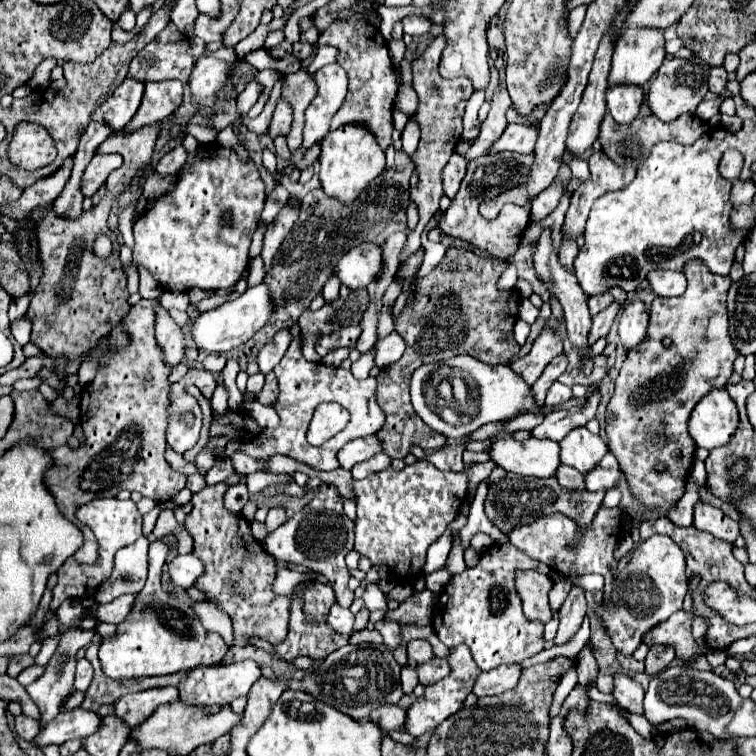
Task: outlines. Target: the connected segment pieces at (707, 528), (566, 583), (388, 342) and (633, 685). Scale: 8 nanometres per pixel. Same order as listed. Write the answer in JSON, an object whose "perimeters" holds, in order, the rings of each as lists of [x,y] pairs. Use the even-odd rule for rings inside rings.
{"perimeters":[[[[705,502],[695,504],[695,516],[693,526],[701,532],[709,532],[725,542],[735,542],[739,536],[739,524],[731,520],[727,514],[723,514],[719,508],[713,508]]],[[[561,578],[555,581],[553,588],[551,588],[551,594],[549,594],[549,602],[551,602],[553,612],[557,612],[561,608],[561,604],[567,598],[572,586],[573,584],[568,578]]],[[[391,332],[387,338],[379,340],[375,344],[375,366],[385,368],[393,362],[397,362],[405,352],[405,342],[397,332]]],[[[615,674],[615,690],[613,696],[617,704],[633,714],[643,714],[643,688],[625,674]]]]}

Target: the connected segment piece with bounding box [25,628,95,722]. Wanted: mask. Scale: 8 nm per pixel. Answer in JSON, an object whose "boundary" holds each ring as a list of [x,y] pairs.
{"boundary":[[[71,628],[71,630],[67,630],[67,632],[61,636],[55,654],[53,654],[51,660],[47,662],[43,676],[37,678],[33,684],[29,684],[29,686],[25,688],[27,694],[31,696],[31,700],[33,700],[39,710],[41,710],[43,722],[53,720],[53,718],[59,714],[59,708],[61,708],[61,704],[65,702],[65,698],[71,694],[71,690],[73,690],[73,678],[75,678],[75,664],[77,664],[75,654],[77,654],[79,648],[89,646],[93,634],[95,634],[95,632],[85,632],[85,630],[81,630],[81,628]]]}

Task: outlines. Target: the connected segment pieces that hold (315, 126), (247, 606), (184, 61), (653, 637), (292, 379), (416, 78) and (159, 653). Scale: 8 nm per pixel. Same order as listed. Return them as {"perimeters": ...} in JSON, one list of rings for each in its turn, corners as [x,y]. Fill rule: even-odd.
{"perimeters":[[[[329,64],[329,66],[321,68],[321,70],[315,74],[315,82],[317,82],[319,90],[317,90],[315,100],[309,104],[309,108],[307,108],[307,112],[305,112],[307,122],[305,122],[303,129],[302,146],[304,148],[311,148],[315,142],[319,142],[321,138],[327,136],[331,118],[333,118],[333,114],[341,108],[341,104],[343,104],[343,100],[345,100],[345,94],[347,94],[347,74],[345,74],[345,70],[343,70],[339,64]]],[[[235,472],[225,482],[205,486],[199,494],[193,494],[193,510],[185,518],[185,528],[195,542],[193,554],[205,564],[205,574],[197,580],[195,586],[201,588],[219,610],[229,614],[233,620],[235,646],[249,644],[249,636],[259,636],[271,644],[281,644],[287,636],[289,604],[293,596],[273,594],[271,584],[277,574],[275,558],[269,556],[251,536],[251,528],[245,518],[231,514],[223,506],[223,492],[239,480],[241,474]]],[[[169,22],[165,30],[131,60],[129,76],[141,82],[171,78],[187,82],[193,64],[195,58],[191,56],[187,36],[183,36],[183,32]]],[[[679,610],[669,620],[657,624],[651,632],[647,632],[643,636],[643,642],[647,646],[653,646],[653,644],[671,646],[679,660],[695,662],[695,658],[705,654],[705,650],[697,646],[691,634],[691,622],[693,622],[693,612]]],[[[295,338],[291,342],[287,354],[275,366],[275,376],[279,382],[279,396],[273,402],[273,410],[279,414],[279,420],[281,420],[279,426],[275,430],[259,428],[255,418],[251,418],[243,408],[227,410],[223,416],[213,414],[211,428],[209,428],[209,442],[207,442],[207,450],[213,456],[221,454],[221,438],[225,438],[227,440],[227,444],[223,448],[225,458],[231,458],[235,452],[243,452],[243,454],[255,458],[257,462],[267,462],[271,456],[283,454],[283,456],[289,456],[297,462],[311,466],[313,470],[327,472],[327,470],[339,468],[337,452],[343,448],[343,444],[347,444],[349,440],[361,438],[361,436],[375,434],[377,430],[381,430],[381,426],[385,422],[383,410],[377,406],[375,398],[377,385],[375,378],[369,376],[367,380],[355,380],[349,370],[327,366],[323,362],[307,362],[301,354],[299,338]],[[321,402],[341,404],[343,408],[349,410],[351,420],[337,436],[333,436],[325,444],[311,446],[305,438],[305,434],[309,430],[309,422],[305,420],[305,414],[313,414]]],[[[437,36],[427,46],[427,50],[421,52],[421,54],[415,54],[413,56],[413,62],[411,62],[413,90],[419,96],[419,106],[417,106],[417,110],[415,110],[415,114],[411,118],[419,124],[419,130],[421,130],[421,140],[419,140],[417,152],[411,156],[411,160],[415,162],[415,168],[417,168],[417,176],[419,176],[419,182],[411,188],[411,200],[413,200],[413,204],[419,210],[419,222],[417,222],[415,230],[407,238],[407,248],[403,250],[403,256],[399,260],[399,266],[403,266],[405,260],[421,248],[421,244],[419,244],[417,238],[421,236],[421,232],[423,232],[425,224],[431,220],[431,216],[439,210],[439,200],[443,196],[441,170],[443,170],[443,164],[447,164],[447,160],[451,158],[457,142],[461,140],[465,104],[471,98],[471,94],[473,94],[471,80],[467,80],[467,78],[455,78],[451,82],[451,80],[445,80],[445,78],[439,76],[437,66],[439,66],[439,56],[441,56],[443,48],[445,48],[445,38],[443,36]]],[[[173,536],[159,538],[149,546],[145,588],[135,596],[135,604],[127,620],[117,624],[113,636],[101,640],[99,660],[107,678],[123,680],[187,672],[197,666],[219,664],[227,652],[223,638],[217,632],[207,632],[201,626],[201,620],[195,616],[191,604],[183,604],[179,598],[171,598],[171,594],[161,588],[161,568],[171,546],[177,546]]]]}

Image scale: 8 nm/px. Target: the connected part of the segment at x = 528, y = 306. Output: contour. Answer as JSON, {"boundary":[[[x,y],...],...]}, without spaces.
{"boundary":[[[523,298],[523,302],[520,302],[518,318],[532,325],[539,316],[539,310],[527,300]]]}

